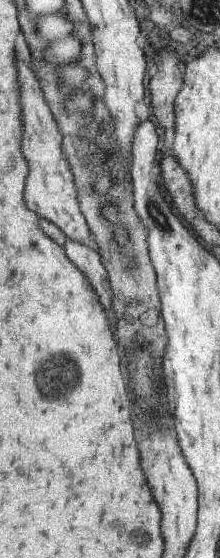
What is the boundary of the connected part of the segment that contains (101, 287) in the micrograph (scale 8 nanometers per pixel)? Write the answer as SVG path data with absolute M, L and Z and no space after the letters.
M65 238L65 254L73 260L73 264L87 277L93 289L99 297L103 308L108 312L109 322L111 322L112 330L116 333L116 317L113 308L114 291L111 290L109 282L109 274L101 262L101 256L77 240Z

